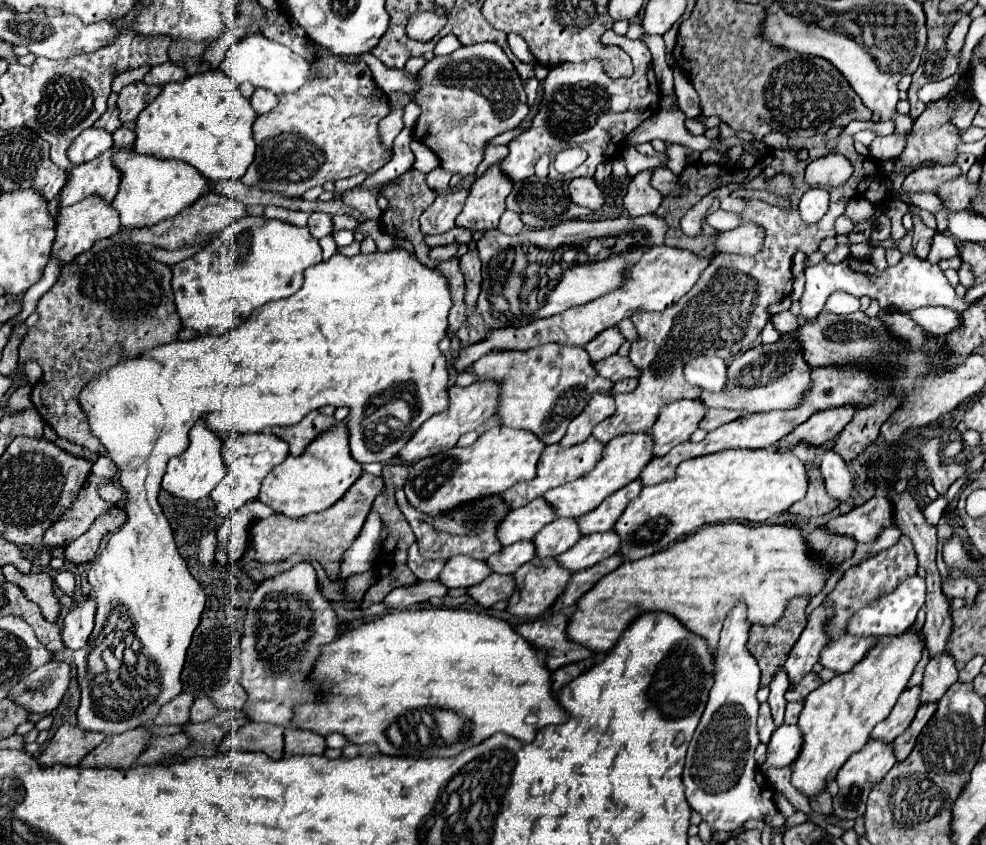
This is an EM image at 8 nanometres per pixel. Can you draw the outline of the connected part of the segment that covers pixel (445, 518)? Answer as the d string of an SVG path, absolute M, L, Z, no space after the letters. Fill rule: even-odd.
M404 490L396 492L396 500L398 500L398 506L400 506L402 514L406 516L406 520L410 522L410 526L416 534L416 542L420 546L422 556L426 556L428 560L432 560L432 558L452 558L456 554L466 554L466 556L472 556L472 558L478 558L478 560L486 560L486 556L492 556L494 552L502 550L502 544L500 544L496 532L498 532L500 522L506 518L506 514L512 508L504 502L504 498L500 494L484 496L484 498L460 504L454 510L450 510L446 514L440 514L440 516L426 516L424 512L416 510L408 502Z

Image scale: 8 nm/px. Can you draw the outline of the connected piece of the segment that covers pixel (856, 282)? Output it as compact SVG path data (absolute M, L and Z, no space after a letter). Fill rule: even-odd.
M904 256L896 266L886 268L884 272L878 272L870 262L860 262L852 258L846 258L840 264L830 264L822 260L820 264L806 268L806 288L800 298L800 316L808 322L816 320L816 316L820 314L826 302L826 296L830 296L830 292L834 290L844 290L852 296L876 298L880 308L884 310L892 308L898 312L910 312L922 306L946 306L956 312L962 312L970 306L970 304L964 304L962 298L954 294L954 288L948 284L944 272L938 266L918 256Z

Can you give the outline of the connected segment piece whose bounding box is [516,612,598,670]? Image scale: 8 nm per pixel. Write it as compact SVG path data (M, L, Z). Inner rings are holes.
M556 612L556 614L540 616L532 622L520 624L516 630L518 634L526 636L526 640L530 640L534 646L548 650L550 670L556 670L560 666L580 662L586 658L596 658L598 652L592 652L590 648L578 642L572 642L566 636L566 626L568 626L568 616L562 612Z

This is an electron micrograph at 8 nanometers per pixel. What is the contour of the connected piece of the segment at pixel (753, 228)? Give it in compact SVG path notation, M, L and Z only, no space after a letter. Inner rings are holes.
M740 224L730 232L720 232L716 242L716 252L736 252L744 256L754 256L764 240L764 228L760 224Z

